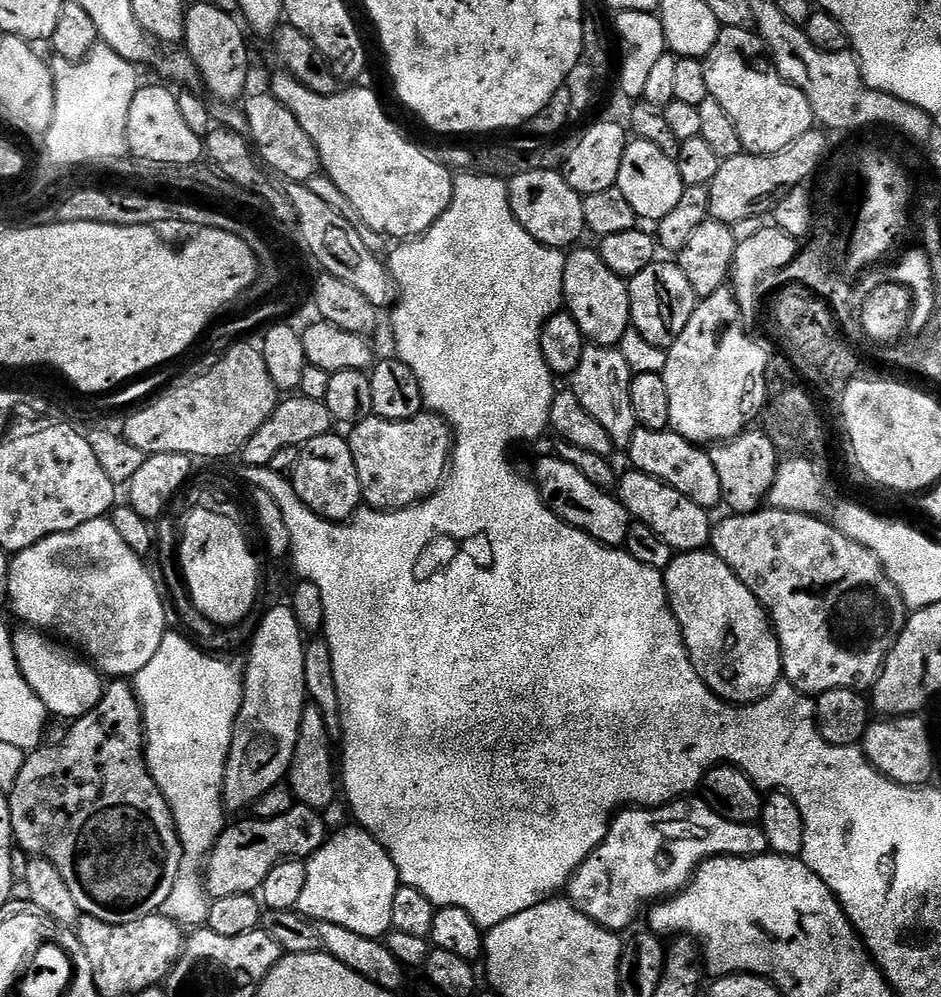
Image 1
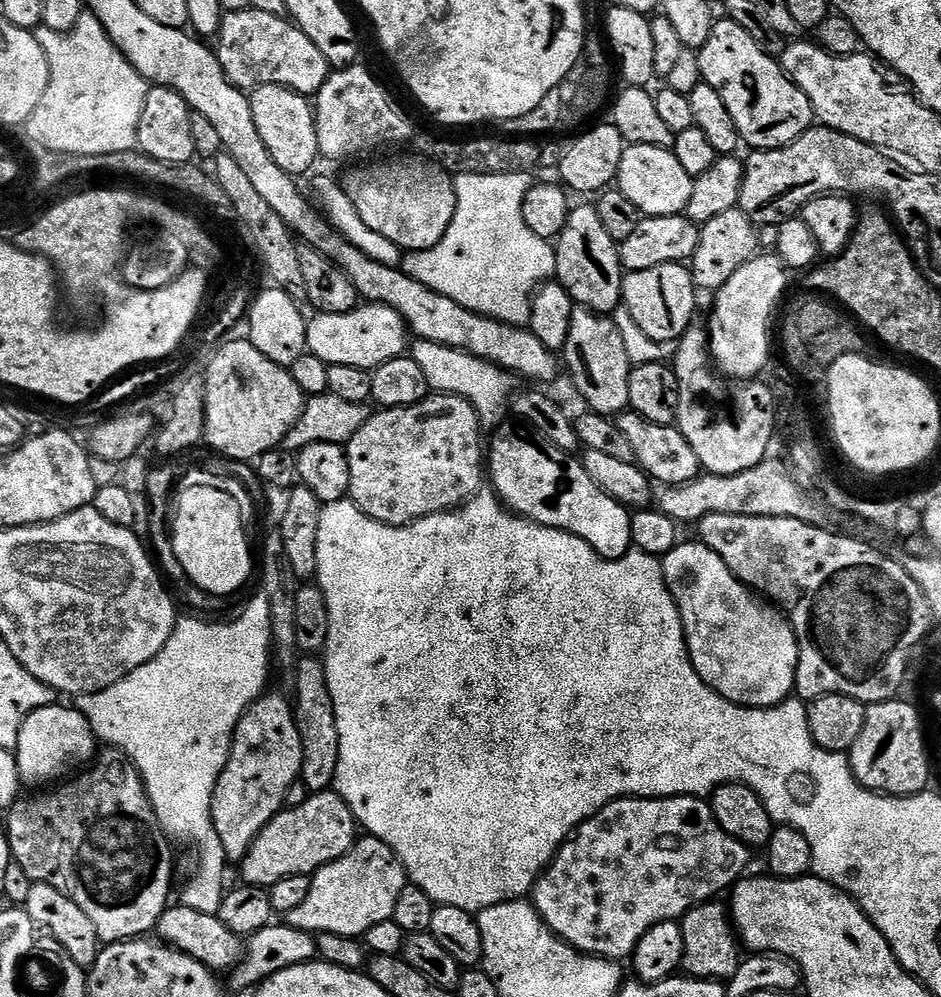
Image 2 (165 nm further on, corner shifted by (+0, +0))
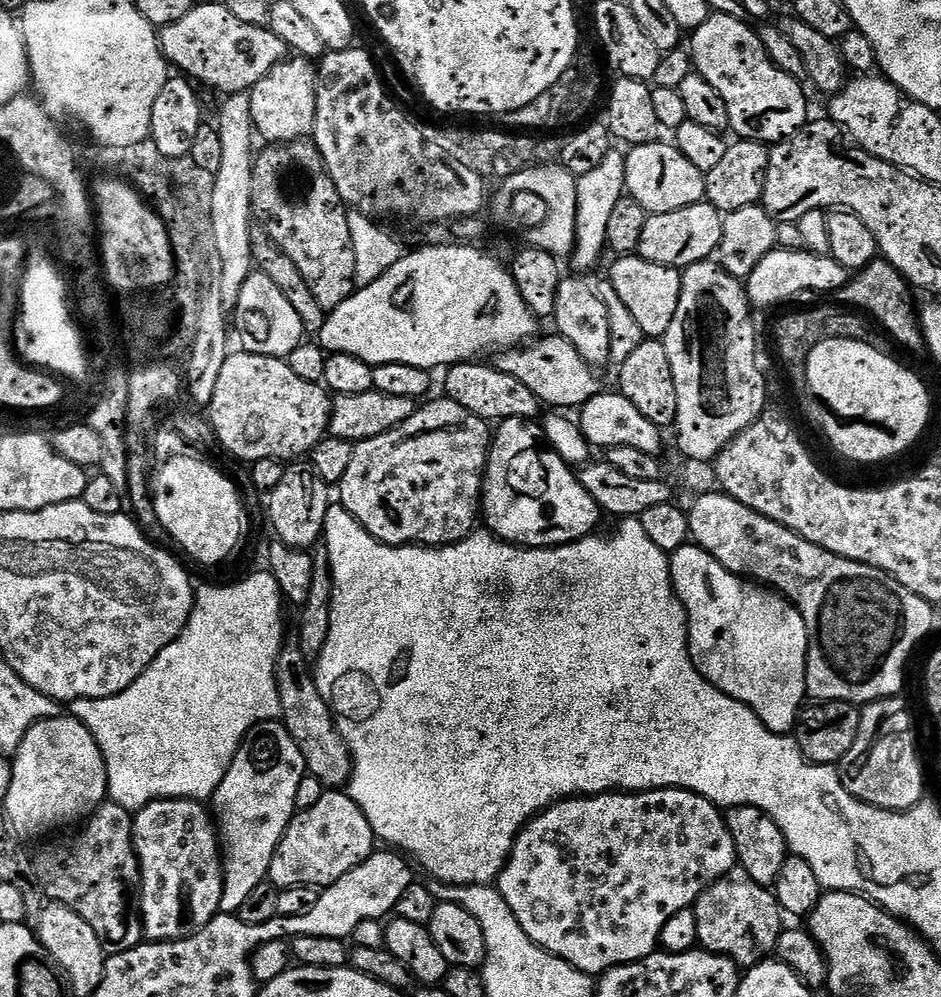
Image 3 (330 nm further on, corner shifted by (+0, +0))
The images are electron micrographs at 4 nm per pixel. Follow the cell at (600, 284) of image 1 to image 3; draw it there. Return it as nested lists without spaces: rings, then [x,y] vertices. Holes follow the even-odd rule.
[[[613,150],[602,158],[602,163],[590,170],[590,174],[582,174],[576,177],[576,193],[578,194],[578,206],[576,207],[576,247],[572,249],[570,263],[575,271],[580,274],[588,274],[588,271],[603,258],[608,248],[606,226],[610,223],[610,217],[616,203],[624,197],[626,189],[626,166],[624,165],[625,153]]]

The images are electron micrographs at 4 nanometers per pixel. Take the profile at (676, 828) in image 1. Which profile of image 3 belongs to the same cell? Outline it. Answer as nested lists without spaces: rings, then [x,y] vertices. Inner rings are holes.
[[[658,788],[655,792],[606,792],[602,796],[573,796],[566,800],[557,800],[543,812],[532,817],[516,835],[512,852],[508,856],[506,866],[501,870],[494,887],[506,898],[506,906],[514,910],[514,918],[518,918],[518,926],[526,930],[526,934],[538,946],[542,946],[550,954],[562,958],[570,966],[582,970],[587,976],[599,978],[612,968],[623,964],[633,964],[645,960],[657,951],[662,934],[662,926],[678,914],[678,910],[692,908],[707,888],[717,884],[727,872],[737,867],[734,838],[730,838],[730,830],[725,813],[693,792],[681,788]]]

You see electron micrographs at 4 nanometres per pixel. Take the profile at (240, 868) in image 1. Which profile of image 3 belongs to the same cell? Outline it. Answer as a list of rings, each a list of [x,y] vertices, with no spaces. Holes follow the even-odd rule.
[[[328,790],[310,810],[297,811],[293,816],[278,850],[274,850],[274,862],[270,862],[268,880],[275,888],[310,886],[329,888],[342,874],[350,874],[354,866],[370,858],[378,841],[372,833],[366,814],[344,790]]]

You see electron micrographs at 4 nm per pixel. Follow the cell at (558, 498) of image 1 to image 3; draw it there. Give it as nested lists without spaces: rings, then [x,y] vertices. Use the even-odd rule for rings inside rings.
[[[510,418],[509,420],[499,421],[492,437],[492,446],[488,449],[488,466],[484,473],[484,490],[482,493],[482,520],[486,523],[487,531],[493,536],[504,540],[507,544],[519,544],[521,548],[554,548],[557,544],[573,544],[576,539],[593,535],[600,524],[602,510],[586,494],[586,486],[582,486],[579,475],[574,471],[573,465],[567,464],[560,455],[548,445],[548,439],[544,436],[544,429],[536,420],[523,420],[522,418]]]

